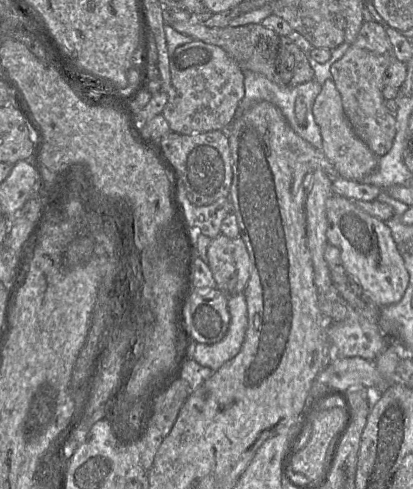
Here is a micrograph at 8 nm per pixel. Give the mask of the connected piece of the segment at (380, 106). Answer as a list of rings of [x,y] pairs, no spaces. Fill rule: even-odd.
[[[373,20],[363,23],[346,53],[331,65],[332,78],[354,132],[378,157],[389,152],[397,133],[396,116],[387,108],[383,96],[384,75],[394,60],[396,56],[385,26]]]

